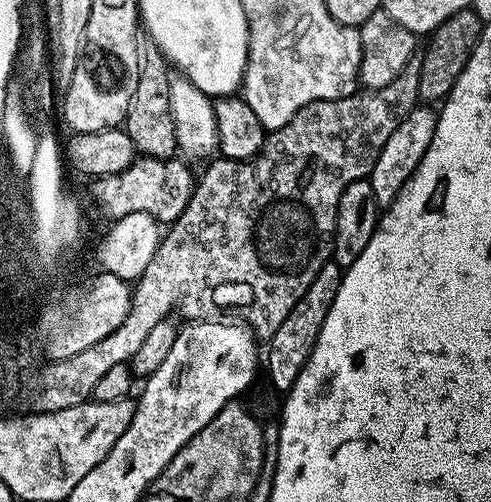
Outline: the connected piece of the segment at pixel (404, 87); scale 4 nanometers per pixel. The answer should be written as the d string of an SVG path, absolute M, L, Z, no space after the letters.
M415 54L407 62L407 66L403 66L400 74L391 82L387 82L387 86L366 91L364 93L366 96L354 94L338 100L320 100L303 106L303 110L299 110L299 114L295 114L295 118L291 118L291 122L287 122L287 126L274 128L266 135L263 146L252 160L242 162L240 160L217 158L209 162L214 162L214 164L207 165L205 173L202 176L200 173L196 177L193 193L183 210L183 214L179 219L168 225L167 231L162 235L161 245L155 250L155 258L151 258L151 266L147 266L147 270L143 270L141 277L135 281L135 287L132 289L133 305L126 320L113 333L107 334L102 341L95 342L93 346L88 346L87 350L82 350L79 354L72 355L71 358L46 363L46 368L41 372L41 381L37 384L37 393L33 396L34 409L37 412L58 412L59 410L67 410L76 404L86 403L92 397L95 386L99 383L99 378L103 378L103 374L107 374L107 370L111 370L111 366L129 364L133 359L135 350L139 350L139 345L146 340L147 334L151 331L151 326L155 326L160 320L170 319L173 313L169 312L175 311L176 308L186 316L184 319L189 322L200 322L206 318L216 317L218 315L217 308L238 308L242 316L240 316L240 319L248 325L258 341L268 342L272 340L275 330L279 330L279 326L283 326L283 318L287 318L287 314L291 314L291 310L299 302L299 298L303 298L307 286L311 286L311 282L315 282L315 274L319 274L319 270L324 264L330 263L333 255L333 236L337 232L337 207L343 190L347 190L347 186L351 186L351 182L364 180L368 177L383 150L383 146L387 146L387 138L391 138L391 134L395 134L395 126L399 126L399 122L403 122L403 118L407 118L407 114L412 108L418 107L417 95L419 94L420 73L421 57Z

